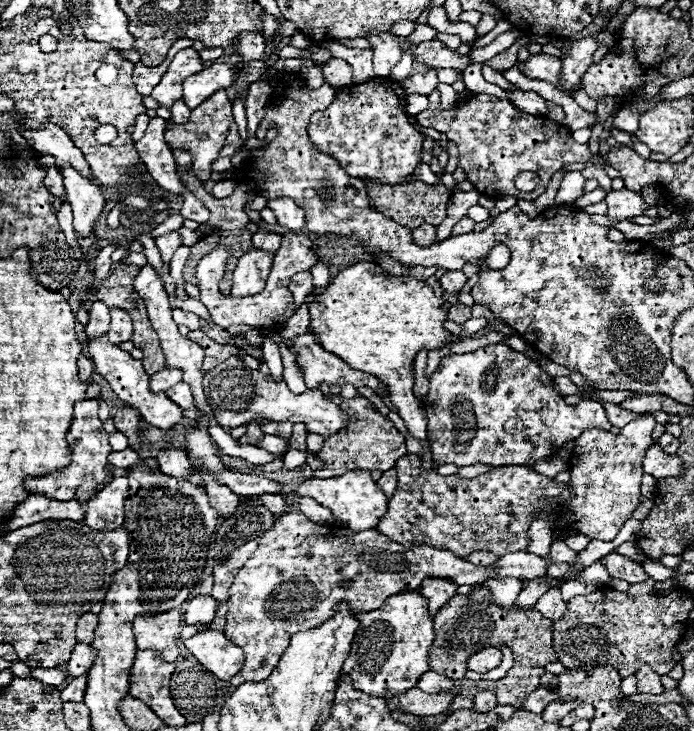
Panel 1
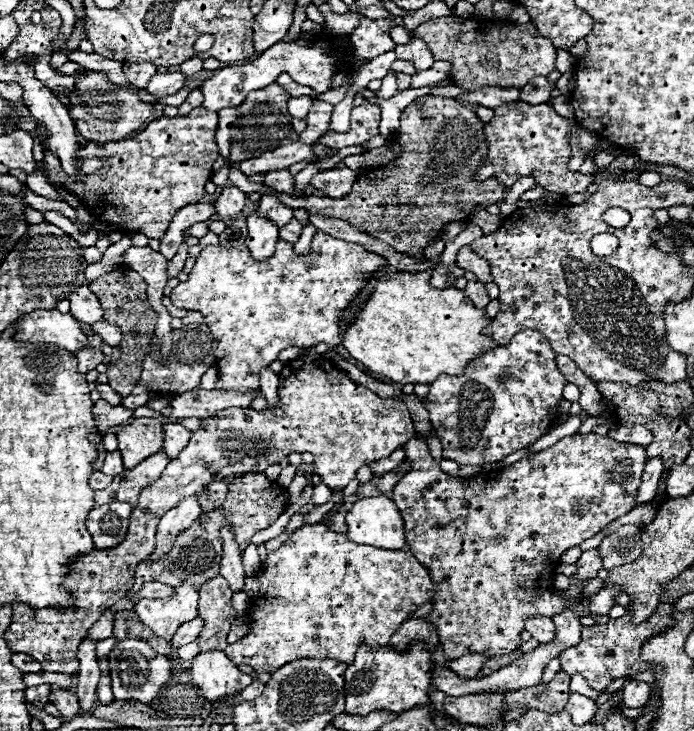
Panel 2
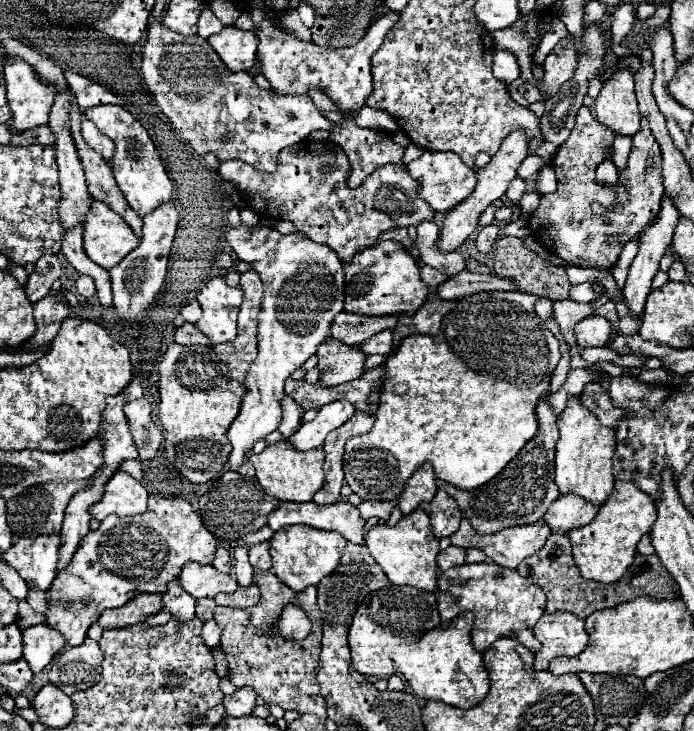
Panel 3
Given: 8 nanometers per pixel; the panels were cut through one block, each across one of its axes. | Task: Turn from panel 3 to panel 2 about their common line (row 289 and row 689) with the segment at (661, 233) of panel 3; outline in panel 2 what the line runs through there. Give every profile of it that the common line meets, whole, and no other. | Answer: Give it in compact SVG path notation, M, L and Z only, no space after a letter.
M632 680L622 688L622 702L628 708L642 708L650 700L650 692L652 692L650 684Z

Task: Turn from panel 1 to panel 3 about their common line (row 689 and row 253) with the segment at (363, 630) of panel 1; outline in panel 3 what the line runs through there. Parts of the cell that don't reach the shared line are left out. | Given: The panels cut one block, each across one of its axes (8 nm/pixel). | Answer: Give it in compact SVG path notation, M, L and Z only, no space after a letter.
M394 240L378 242L374 248L356 252L352 264L344 264L346 272L346 312L384 316L384 314L416 314L426 302L430 290L420 278L420 264L408 248Z

